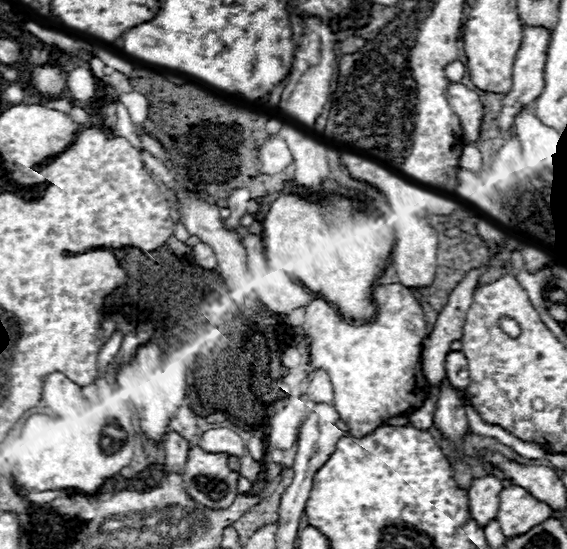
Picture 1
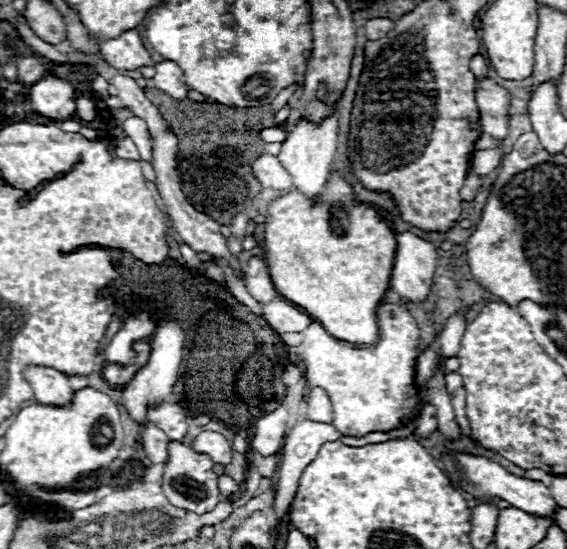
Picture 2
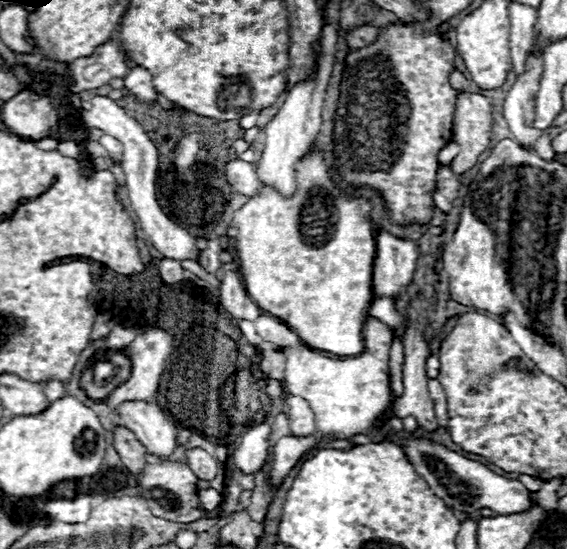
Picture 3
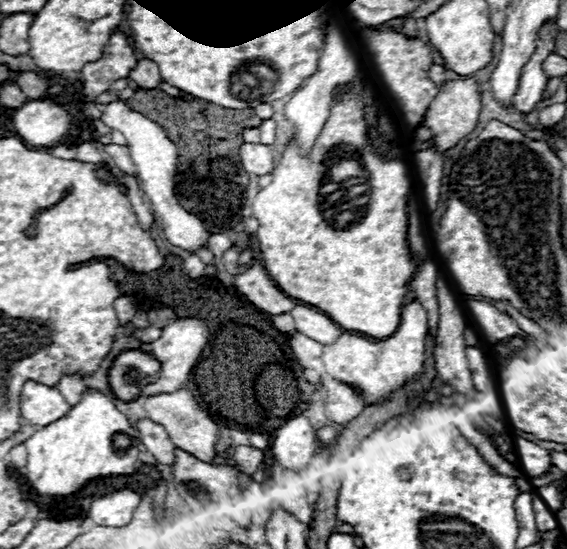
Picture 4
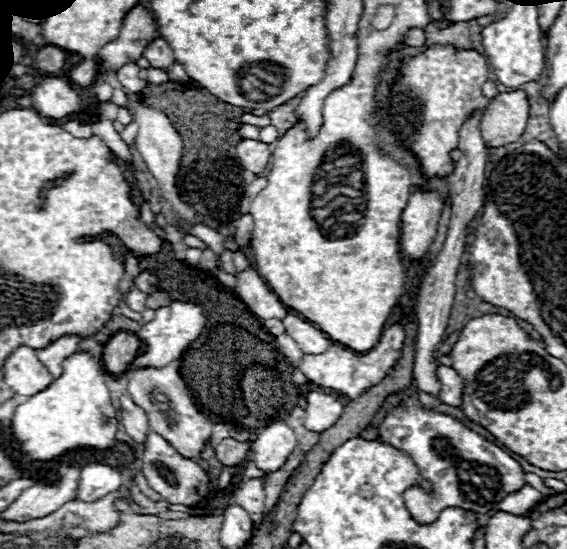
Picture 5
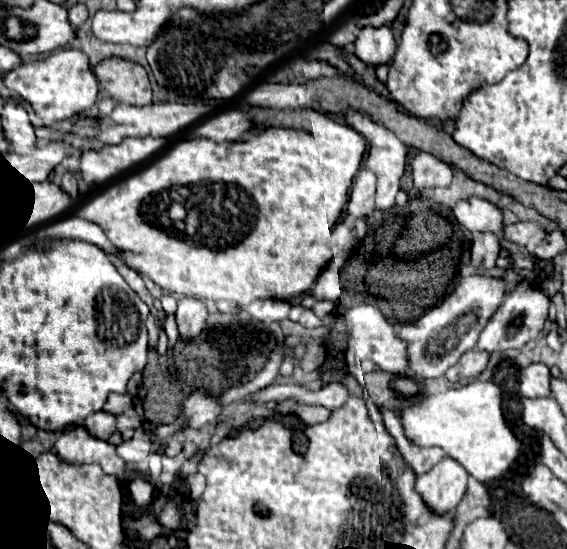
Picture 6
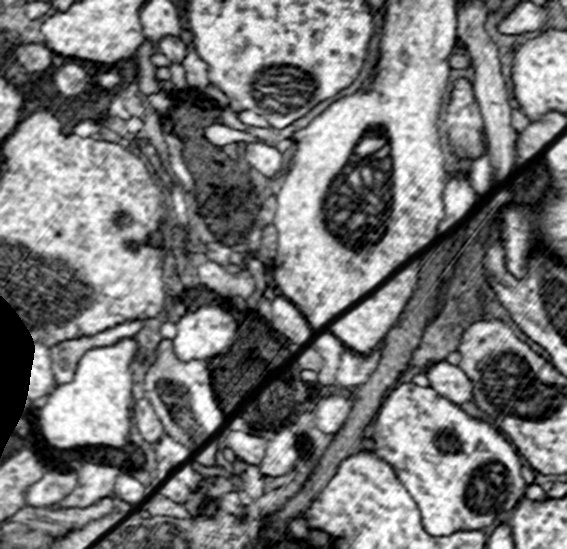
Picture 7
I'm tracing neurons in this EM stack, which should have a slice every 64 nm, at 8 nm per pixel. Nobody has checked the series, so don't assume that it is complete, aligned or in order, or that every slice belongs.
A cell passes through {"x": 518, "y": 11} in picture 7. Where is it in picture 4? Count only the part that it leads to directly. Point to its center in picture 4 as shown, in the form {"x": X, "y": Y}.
{"x": 372, "y": 7}

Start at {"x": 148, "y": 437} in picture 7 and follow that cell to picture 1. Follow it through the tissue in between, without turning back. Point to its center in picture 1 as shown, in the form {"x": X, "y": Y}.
{"x": 177, "y": 450}

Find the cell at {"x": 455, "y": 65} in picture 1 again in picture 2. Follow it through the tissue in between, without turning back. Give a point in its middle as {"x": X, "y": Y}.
{"x": 478, "y": 64}

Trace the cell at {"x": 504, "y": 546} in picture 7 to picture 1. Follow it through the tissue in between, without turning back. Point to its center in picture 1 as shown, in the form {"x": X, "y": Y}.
{"x": 519, "y": 513}

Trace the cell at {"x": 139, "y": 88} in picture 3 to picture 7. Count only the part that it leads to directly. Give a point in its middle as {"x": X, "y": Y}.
{"x": 174, "y": 49}

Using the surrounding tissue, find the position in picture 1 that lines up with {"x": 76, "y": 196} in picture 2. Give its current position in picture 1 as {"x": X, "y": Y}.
{"x": 71, "y": 179}

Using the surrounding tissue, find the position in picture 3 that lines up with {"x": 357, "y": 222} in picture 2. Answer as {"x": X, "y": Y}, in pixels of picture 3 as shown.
{"x": 335, "y": 231}

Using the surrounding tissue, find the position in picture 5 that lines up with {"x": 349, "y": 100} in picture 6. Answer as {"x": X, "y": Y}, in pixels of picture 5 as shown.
{"x": 399, "y": 348}

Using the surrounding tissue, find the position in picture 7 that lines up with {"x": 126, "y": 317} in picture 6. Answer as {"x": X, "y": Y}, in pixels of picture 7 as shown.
{"x": 283, "y": 100}

